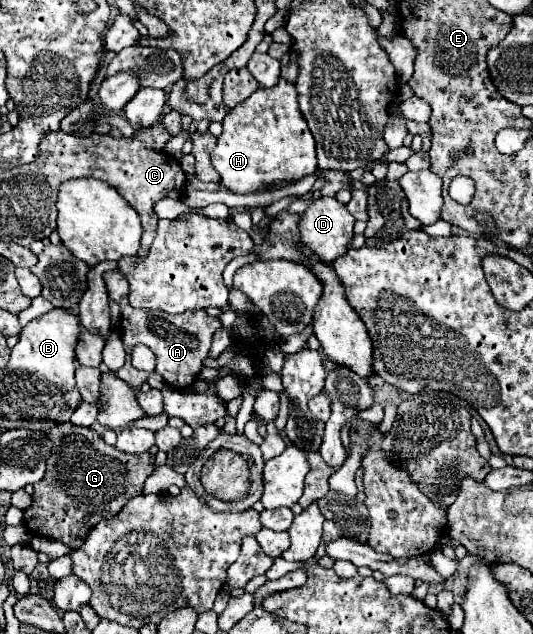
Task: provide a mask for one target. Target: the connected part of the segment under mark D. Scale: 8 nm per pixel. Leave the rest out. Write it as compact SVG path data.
M319 196L319 198L311 200L309 208L301 214L299 232L301 232L303 244L307 248L311 248L313 254L317 254L323 262L331 264L335 258L343 256L347 252L347 246L353 238L353 224L355 224L355 218L349 214L345 204L341 204L337 198Z

